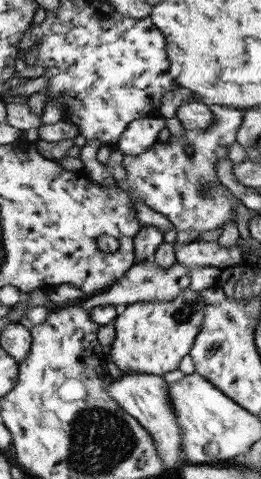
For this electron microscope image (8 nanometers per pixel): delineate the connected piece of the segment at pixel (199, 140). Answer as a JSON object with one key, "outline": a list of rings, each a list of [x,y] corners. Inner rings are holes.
{"outline":[[[225,105],[209,106],[213,113],[213,126],[207,130],[185,130],[184,136],[177,138],[171,136],[169,142],[155,142],[155,146],[141,154],[141,156],[133,156],[133,154],[124,154],[124,166],[127,170],[127,178],[118,182],[121,188],[127,190],[131,196],[139,195],[141,199],[149,203],[155,211],[165,215],[177,227],[178,231],[195,230],[201,233],[215,228],[223,228],[227,222],[233,221],[237,224],[237,212],[235,204],[231,200],[231,196],[227,194],[227,188],[219,183],[217,178],[216,166],[220,158],[227,157],[229,147],[237,142],[238,130],[242,126],[242,120],[245,116],[241,109],[229,107]],[[187,146],[193,148],[193,153],[185,152]]]}

